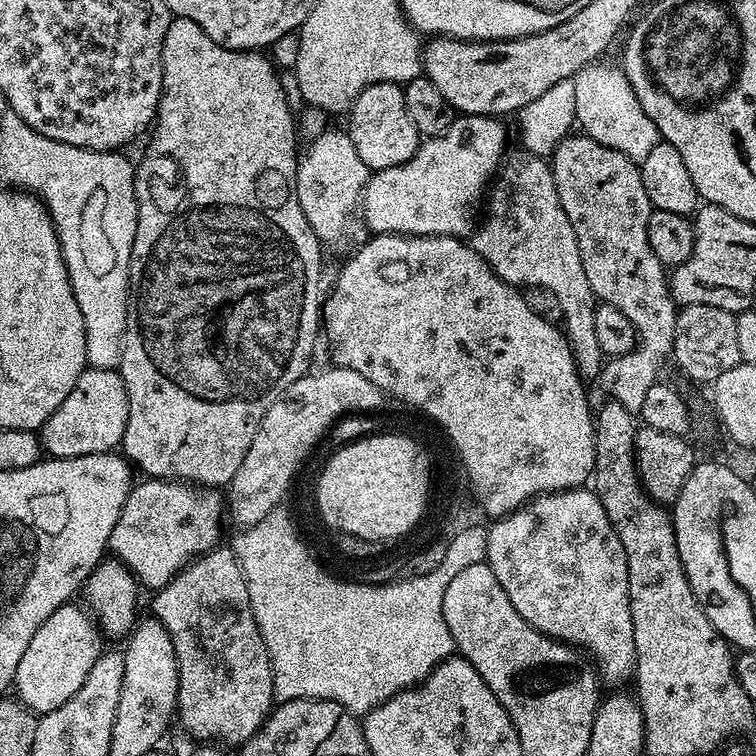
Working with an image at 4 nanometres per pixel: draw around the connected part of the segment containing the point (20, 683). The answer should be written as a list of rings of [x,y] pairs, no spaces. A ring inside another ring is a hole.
[[[69,602],[54,610],[54,614],[50,614],[50,618],[38,626],[34,638],[30,638],[30,646],[26,646],[26,654],[22,654],[22,662],[18,662],[14,692],[20,703],[25,704],[31,712],[53,712],[74,698],[82,682],[86,682],[90,666],[94,666],[102,654],[102,633],[91,615],[77,604]]]

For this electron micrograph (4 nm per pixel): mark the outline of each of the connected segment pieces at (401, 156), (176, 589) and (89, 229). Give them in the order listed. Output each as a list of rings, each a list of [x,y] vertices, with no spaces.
[[[378,82],[374,86],[366,86],[366,90],[358,94],[351,112],[347,113],[346,120],[350,142],[354,142],[358,158],[366,162],[369,170],[398,166],[420,149],[422,137],[414,122],[410,122],[410,114],[406,114],[406,98],[401,85]]]
[[[217,546],[211,552],[196,557],[183,568],[167,586],[159,589],[152,600],[151,615],[166,626],[174,642],[178,662],[178,724],[181,724],[196,742],[215,742],[220,746],[245,744],[264,725],[274,707],[272,694],[272,663],[266,642],[256,625],[250,606],[250,590],[242,566],[231,547]]]
[[[66,142],[56,143],[56,196],[52,196],[52,209],[48,215],[52,218],[52,225],[56,227],[56,233],[60,239],[60,249],[64,255],[64,265],[68,267],[70,286],[74,290],[74,298],[78,302],[78,310],[82,310],[82,322],[86,326],[86,358],[89,368],[101,368],[110,370],[119,369],[122,358],[122,346],[126,334],[126,322],[128,321],[128,263],[132,260],[134,250],[134,234],[138,230],[138,202],[136,201],[136,182],[134,179],[133,161],[128,161],[123,151],[95,152],[89,148],[72,146],[64,148]]]

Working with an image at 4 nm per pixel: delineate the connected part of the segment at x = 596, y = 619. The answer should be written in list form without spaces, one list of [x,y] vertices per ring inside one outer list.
[[[581,486],[571,488],[565,492],[546,492],[542,496],[532,497],[527,504],[521,504],[510,515],[499,517],[493,524],[496,525],[491,525],[488,528],[486,563],[490,566],[490,570],[494,570],[494,578],[498,578],[498,586],[502,586],[502,590],[506,590],[506,598],[510,598],[514,610],[518,610],[518,614],[522,614],[522,618],[526,622],[530,622],[530,626],[534,626],[542,634],[551,636],[554,640],[560,640],[564,644],[573,645],[587,653],[598,673],[599,679],[605,685],[616,684],[612,686],[620,686],[623,685],[620,684],[623,680],[631,681],[636,671],[636,647],[634,646],[634,622],[630,614],[630,582],[628,581],[626,550],[606,514],[602,502],[596,497],[595,491]]]

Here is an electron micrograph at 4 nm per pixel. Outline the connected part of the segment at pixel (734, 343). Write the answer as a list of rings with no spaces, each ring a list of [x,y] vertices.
[[[683,305],[676,313],[672,356],[690,379],[715,382],[726,370],[741,363],[735,315],[718,306]]]

